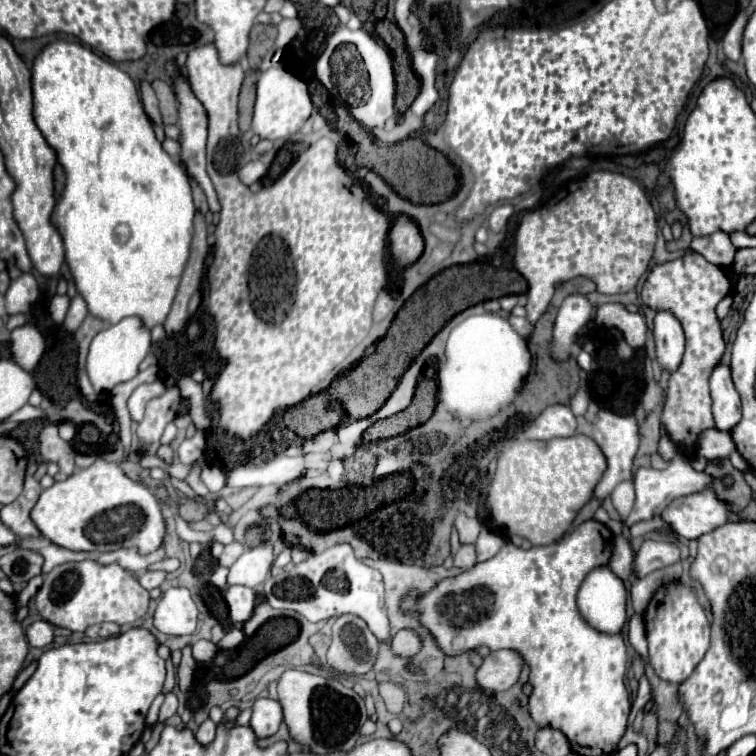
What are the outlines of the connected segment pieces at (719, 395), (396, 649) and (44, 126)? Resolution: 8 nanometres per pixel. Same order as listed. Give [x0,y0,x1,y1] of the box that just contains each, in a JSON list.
[[710,365,740,431],[390,629,420,657],[32,39,196,329]]

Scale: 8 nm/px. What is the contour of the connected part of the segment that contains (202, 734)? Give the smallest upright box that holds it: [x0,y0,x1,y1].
[196,719,216,745]

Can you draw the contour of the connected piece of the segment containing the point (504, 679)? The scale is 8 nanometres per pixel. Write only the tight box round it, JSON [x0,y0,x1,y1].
[476,649,524,691]

